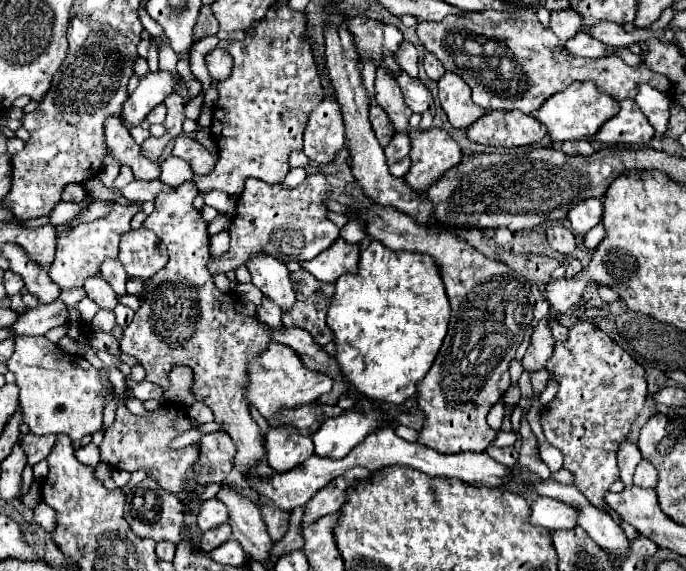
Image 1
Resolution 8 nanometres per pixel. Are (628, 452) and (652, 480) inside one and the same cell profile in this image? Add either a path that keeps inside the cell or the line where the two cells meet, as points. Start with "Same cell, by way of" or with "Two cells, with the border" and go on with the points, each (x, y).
Two cells, with the border (633, 485), (635, 469), (638, 467), (638, 464), (643, 459)

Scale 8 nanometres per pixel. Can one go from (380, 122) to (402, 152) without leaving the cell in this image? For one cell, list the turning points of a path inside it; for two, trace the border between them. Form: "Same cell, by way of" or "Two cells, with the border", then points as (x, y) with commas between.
Two cells, with the border (384, 149), (392, 141), (395, 131)

